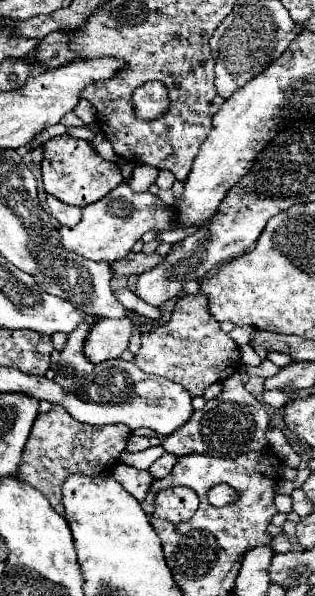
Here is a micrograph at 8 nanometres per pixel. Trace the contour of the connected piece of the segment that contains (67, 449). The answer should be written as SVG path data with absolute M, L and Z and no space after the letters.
M55 404L51 412L37 416L21 456L17 478L37 488L43 496L47 496L47 500L59 514L65 514L61 504L63 480L69 474L95 476L105 472L109 466L113 466L119 460L119 454L125 450L129 436L131 436L131 430L123 424L113 424L113 426L81 424L73 420L63 406Z

